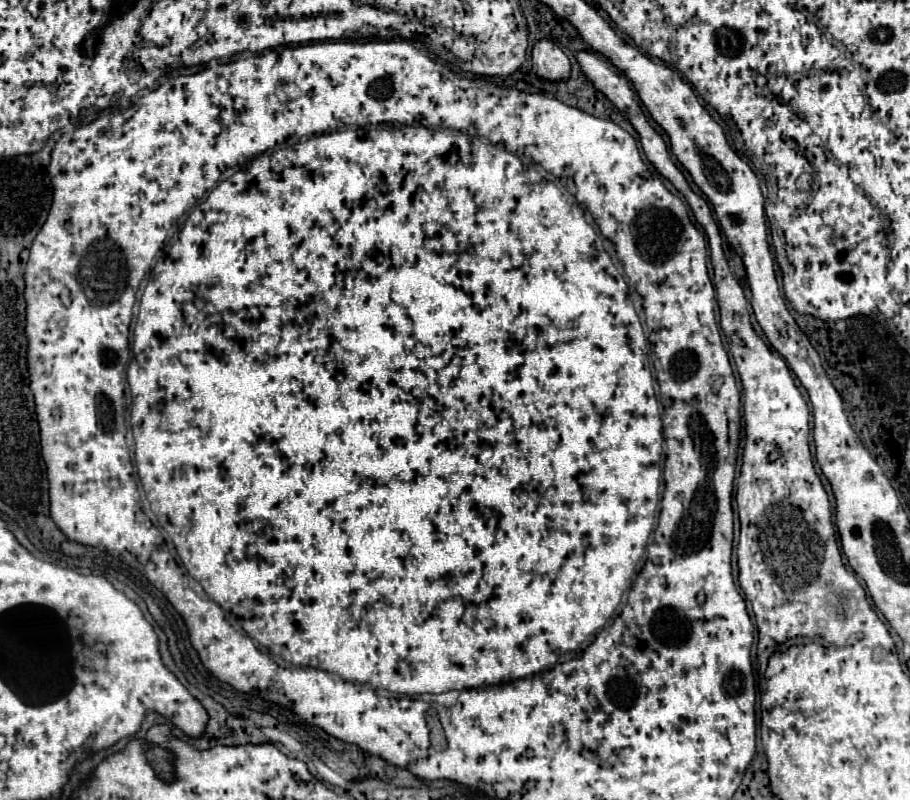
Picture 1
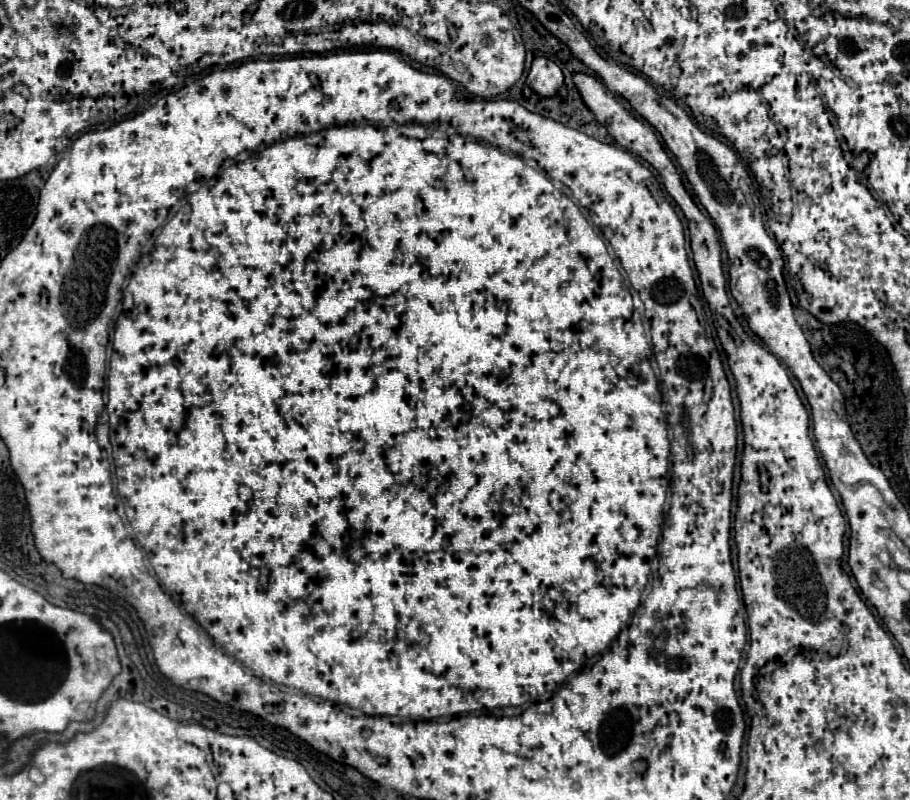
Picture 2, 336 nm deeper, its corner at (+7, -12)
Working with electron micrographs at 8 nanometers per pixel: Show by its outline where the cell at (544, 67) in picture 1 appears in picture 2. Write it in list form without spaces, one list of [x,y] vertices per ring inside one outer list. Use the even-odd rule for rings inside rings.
[[[536,58],[532,62],[526,84],[540,96],[554,96],[564,84],[562,70],[548,58]]]

